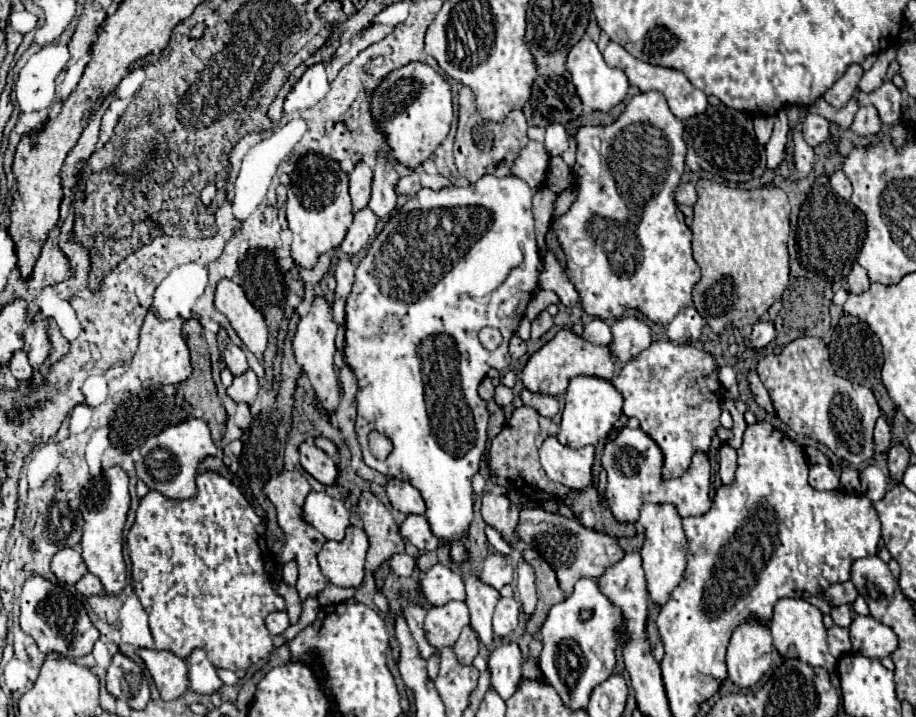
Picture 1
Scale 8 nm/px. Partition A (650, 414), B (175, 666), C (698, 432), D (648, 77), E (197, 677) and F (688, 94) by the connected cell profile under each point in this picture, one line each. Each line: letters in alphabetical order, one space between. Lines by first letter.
A C
B
D F
E

